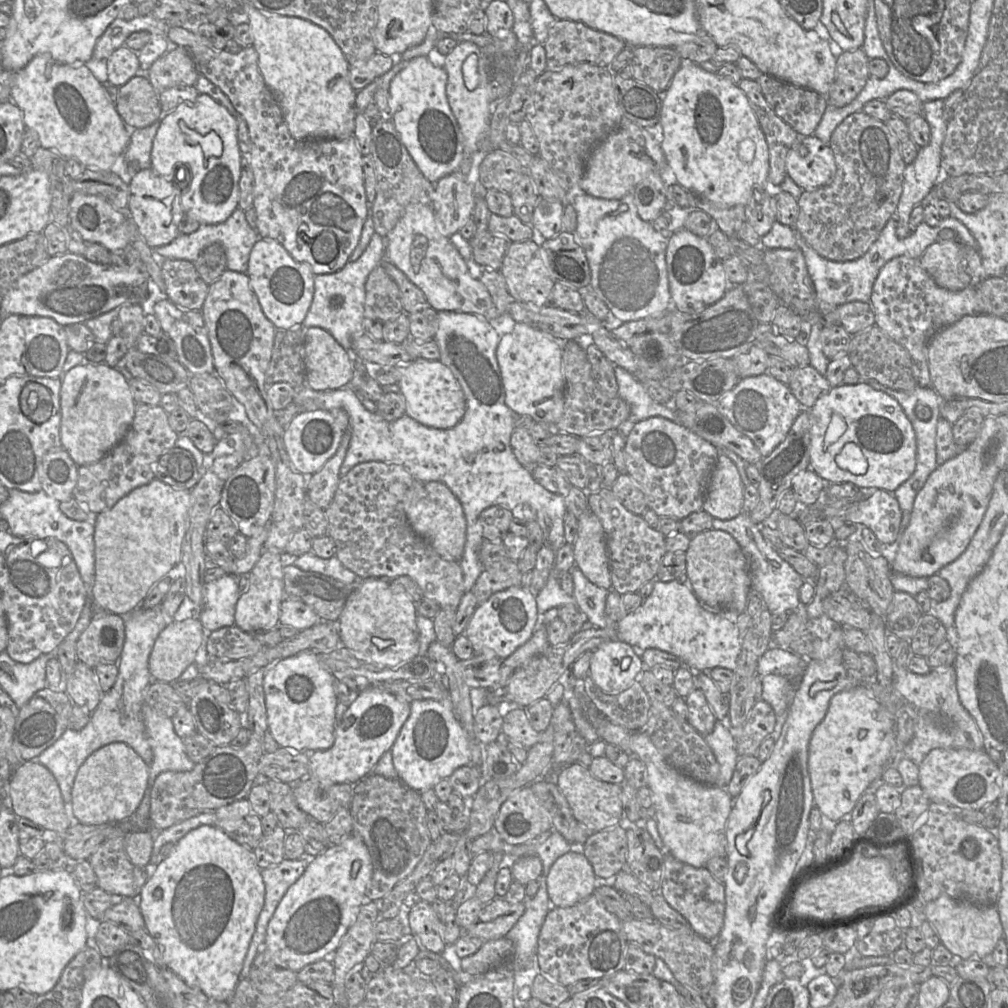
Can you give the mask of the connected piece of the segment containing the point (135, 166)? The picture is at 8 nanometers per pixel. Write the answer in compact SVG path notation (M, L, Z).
M160 121L145 128L131 129L130 143L122 155L123 162L132 173L151 168L151 150Z

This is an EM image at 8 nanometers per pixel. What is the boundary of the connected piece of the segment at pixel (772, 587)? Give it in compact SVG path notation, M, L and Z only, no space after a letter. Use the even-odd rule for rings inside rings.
M741 512L730 520L713 519L712 528L729 533L740 545L750 561L751 588L763 601L771 613L791 612L801 607L799 589L804 579L794 568L784 561L776 549L765 540L761 533L761 525L751 520L750 514Z

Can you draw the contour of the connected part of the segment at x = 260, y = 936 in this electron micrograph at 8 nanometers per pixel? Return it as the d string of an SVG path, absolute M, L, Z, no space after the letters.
M304 854L299 859L284 859L279 864L261 870L265 885L265 900L256 930L246 954L240 979L250 978L252 963L264 944L268 923L288 889L301 877L316 856Z

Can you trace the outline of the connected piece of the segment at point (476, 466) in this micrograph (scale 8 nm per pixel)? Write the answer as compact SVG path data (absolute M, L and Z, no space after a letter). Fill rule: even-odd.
M439 311L438 328L433 340L436 342L440 361L446 365L459 382L466 400L466 411L461 421L452 428L436 429L424 426L411 417L403 415L397 420L386 421L376 413L365 409L357 399L357 391L350 386L336 390L315 391L307 384L296 390L293 403L305 411L344 410L351 425L351 439L344 461L340 467L340 476L345 476L354 466L364 462L377 461L400 465L418 481L440 481L444 483L460 501L466 519L466 542L459 565L463 572L464 593L471 590L484 567L478 553L484 538L482 527L478 522L480 513L491 506L501 506L512 511L518 504L529 504L536 511L537 521L543 531L543 544L549 545L556 553L566 544L564 516L567 513L564 497L550 492L535 481L531 469L524 467L515 457L510 440L515 430L512 410L505 404L505 390L496 359L496 349L500 336L485 318L475 314Z

